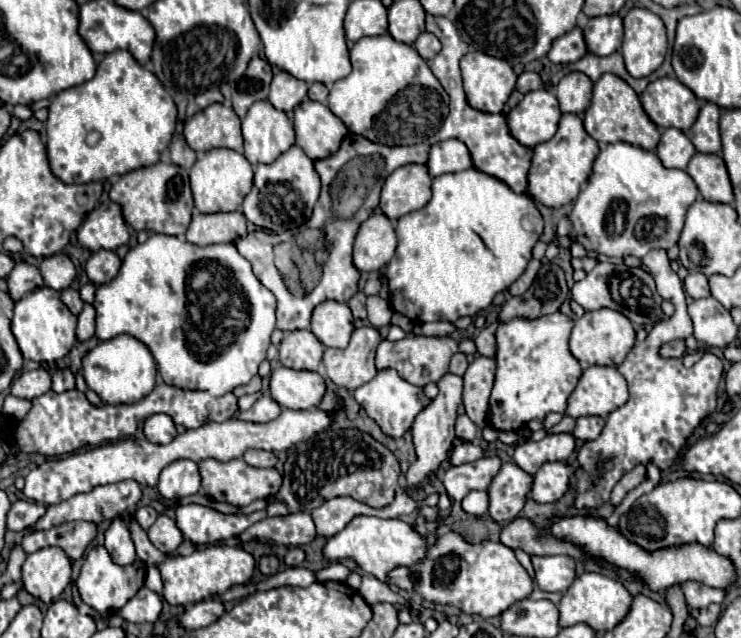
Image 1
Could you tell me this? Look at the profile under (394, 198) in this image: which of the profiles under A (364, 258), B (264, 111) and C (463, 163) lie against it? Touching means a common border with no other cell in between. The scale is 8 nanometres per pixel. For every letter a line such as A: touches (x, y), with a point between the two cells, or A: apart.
A: touches (387, 216)
B: apart
C: touches (428, 171)

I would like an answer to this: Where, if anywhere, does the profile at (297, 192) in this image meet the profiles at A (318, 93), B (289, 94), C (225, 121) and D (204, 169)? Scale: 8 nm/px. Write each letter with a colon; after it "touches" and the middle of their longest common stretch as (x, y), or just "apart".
A: apart
B: apart
C: apart
D: touches (249, 190)

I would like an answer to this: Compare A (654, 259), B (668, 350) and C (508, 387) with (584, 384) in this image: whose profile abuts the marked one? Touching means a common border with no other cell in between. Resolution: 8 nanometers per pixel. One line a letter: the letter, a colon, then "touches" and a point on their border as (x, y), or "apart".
A: touches (627, 392)
B: apart
C: touches (573, 389)

